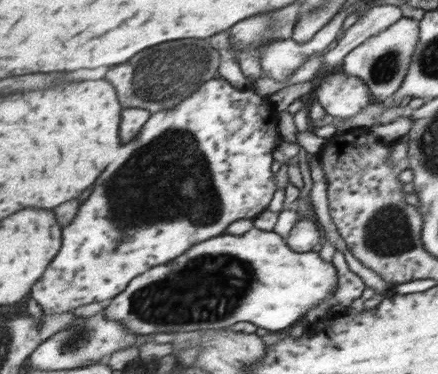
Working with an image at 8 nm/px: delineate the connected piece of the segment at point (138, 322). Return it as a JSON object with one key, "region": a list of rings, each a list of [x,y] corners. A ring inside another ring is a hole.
{"region":[[[253,227],[243,236],[225,232],[220,237],[194,245],[188,253],[177,258],[177,262],[147,270],[141,274],[141,278],[133,280],[123,293],[112,299],[105,312],[107,318],[124,322],[133,334],[152,336],[156,332],[218,331],[238,322],[252,322],[273,332],[283,332],[331,294],[334,300],[337,289],[336,266],[331,261],[322,260],[317,250],[309,253],[293,251],[281,234]]]}

